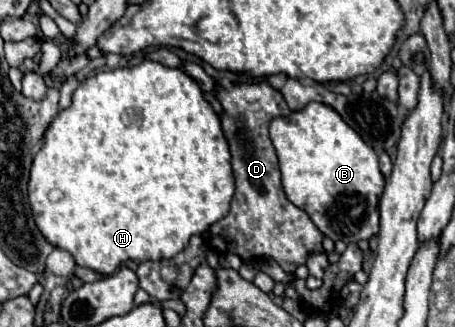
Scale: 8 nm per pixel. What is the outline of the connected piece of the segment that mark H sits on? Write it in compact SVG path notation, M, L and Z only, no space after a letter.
M147 60L133 68L99 72L97 76L91 76L79 84L79 88L73 92L71 106L61 110L47 126L43 134L43 146L33 158L31 176L29 176L29 204L33 210L35 224L41 230L41 234L47 238L47 242L51 242L55 248L71 252L79 266L87 266L99 274L113 274L119 268L119 264L127 260L137 260L137 262L169 260L187 246L191 236L203 234L211 224L219 222L219 218L225 218L229 210L229 202L235 192L235 180L233 180L229 160L231 160L229 146L223 138L219 116L203 98L199 84L179 68L165 68L157 62Z

